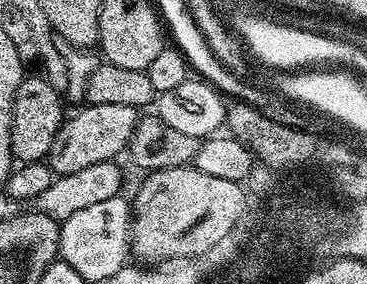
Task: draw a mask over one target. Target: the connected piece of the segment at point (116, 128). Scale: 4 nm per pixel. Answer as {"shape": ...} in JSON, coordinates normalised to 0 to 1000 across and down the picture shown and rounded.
{"shape":[[[278,363],[275,370],[232,366],[218,380],[229,384],[213,387],[199,412],[193,401],[169,430],[158,475],[147,475],[147,504],[136,504],[125,574],[142,592],[144,613],[177,623],[193,616],[199,602],[223,602],[223,588],[324,556],[324,539],[335,542],[346,528],[354,489],[365,475],[365,447],[376,423],[376,387],[365,377],[322,377],[311,363]]]}

